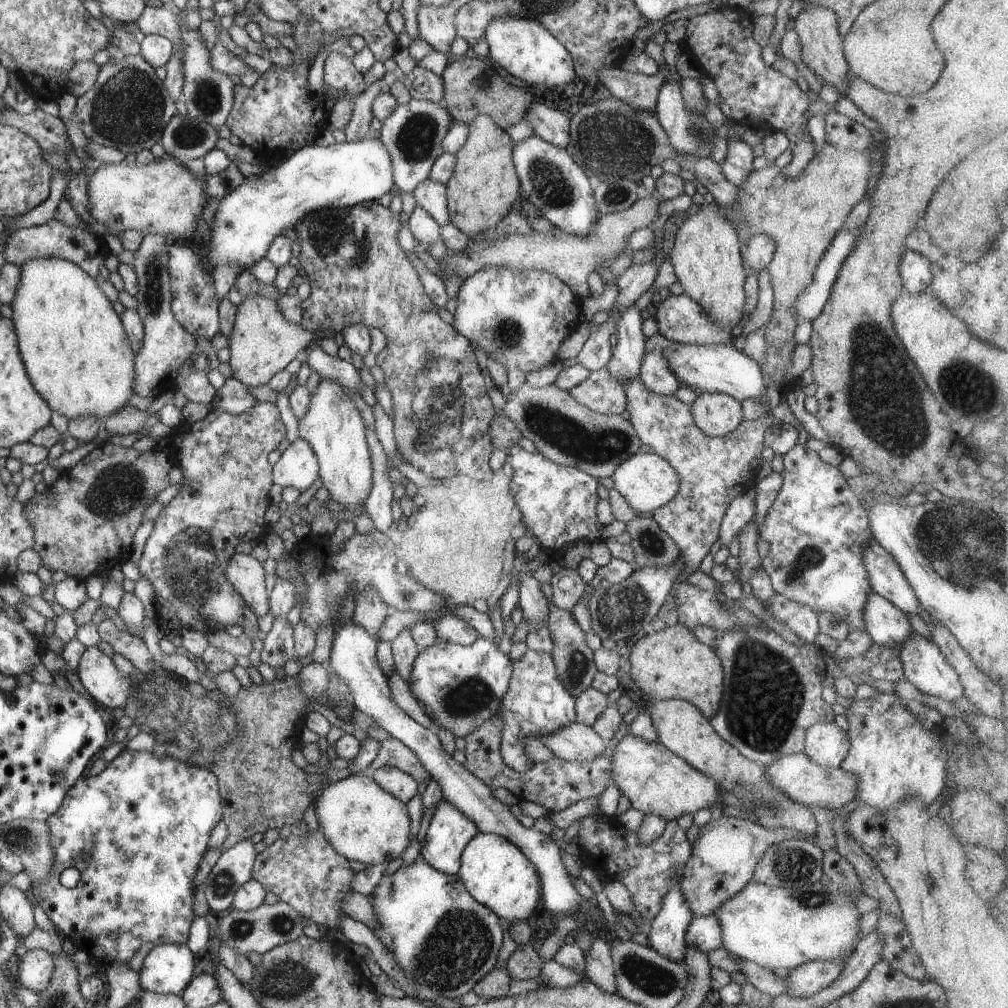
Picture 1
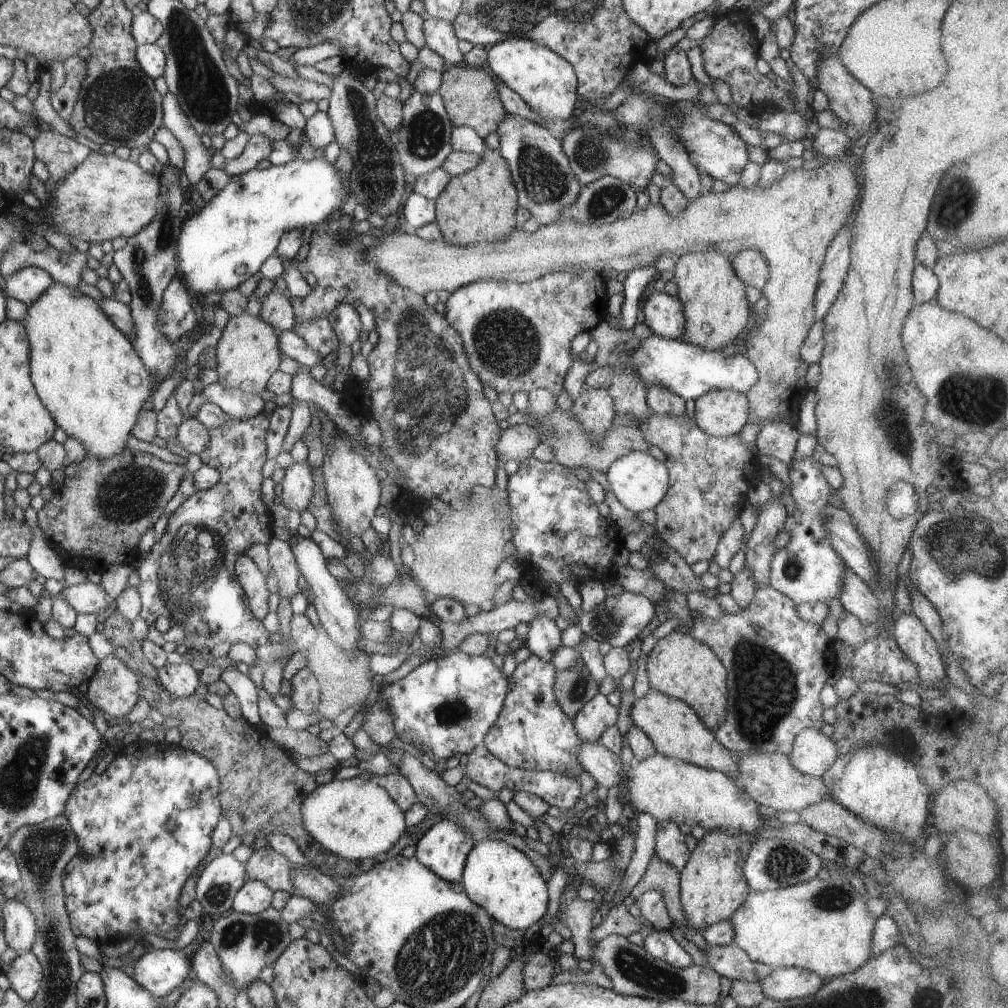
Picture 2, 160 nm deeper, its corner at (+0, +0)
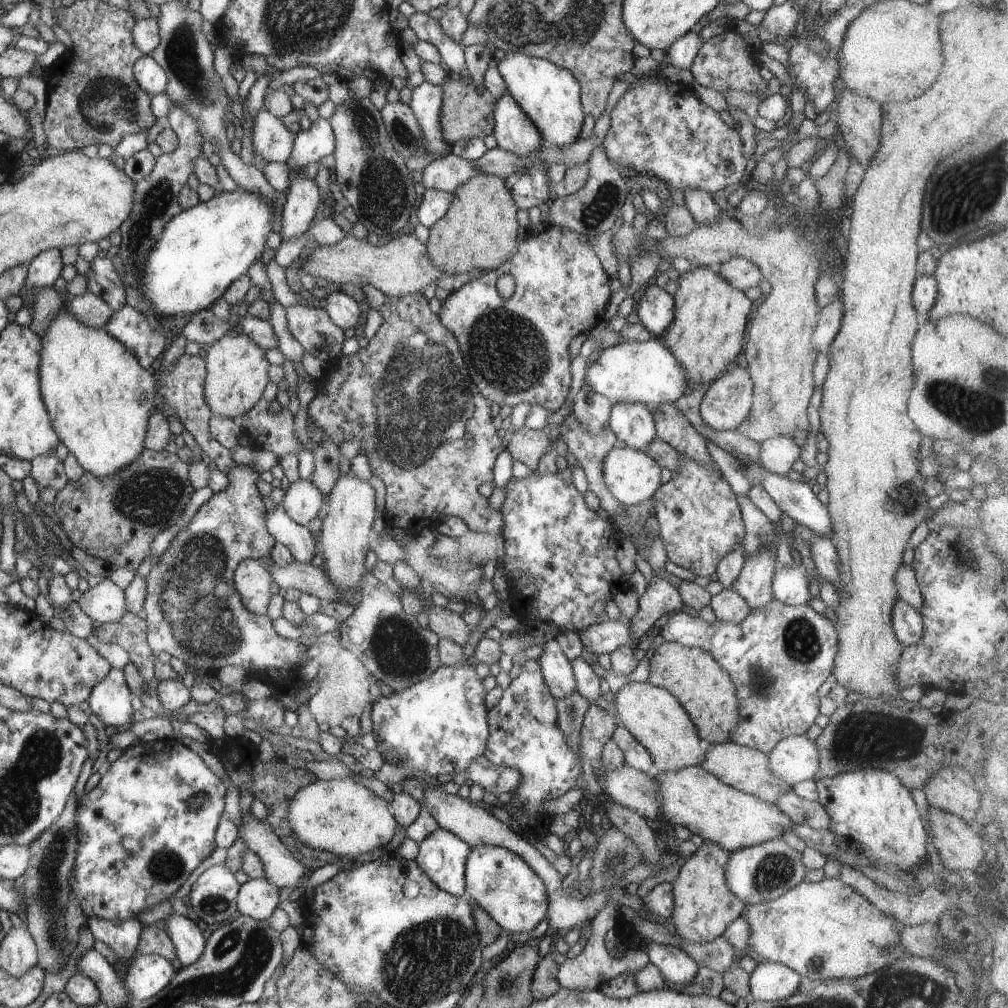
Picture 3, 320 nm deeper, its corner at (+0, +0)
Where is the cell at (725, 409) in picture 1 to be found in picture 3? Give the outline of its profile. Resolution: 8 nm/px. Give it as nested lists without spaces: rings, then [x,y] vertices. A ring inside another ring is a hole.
[[[730,368],[706,389],[699,406],[700,418],[715,431],[736,430],[750,412],[753,388],[747,368]]]

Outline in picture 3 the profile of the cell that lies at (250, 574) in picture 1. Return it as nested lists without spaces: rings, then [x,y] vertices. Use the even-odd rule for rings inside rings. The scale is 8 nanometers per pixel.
[[[244,559],[235,568],[232,580],[244,608],[257,615],[266,615],[273,578],[264,568],[263,560]]]

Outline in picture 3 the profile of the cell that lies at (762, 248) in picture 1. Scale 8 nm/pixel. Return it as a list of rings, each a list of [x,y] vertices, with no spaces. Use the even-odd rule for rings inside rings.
[[[732,257],[722,264],[719,275],[735,289],[745,292],[762,281],[760,269],[744,257]]]

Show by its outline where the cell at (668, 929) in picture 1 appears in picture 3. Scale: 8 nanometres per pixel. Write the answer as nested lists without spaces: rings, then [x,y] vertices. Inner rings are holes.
[[[649,942],[646,952],[649,962],[656,966],[664,977],[664,987],[676,992],[684,992],[695,979],[700,967],[686,951],[670,945]]]

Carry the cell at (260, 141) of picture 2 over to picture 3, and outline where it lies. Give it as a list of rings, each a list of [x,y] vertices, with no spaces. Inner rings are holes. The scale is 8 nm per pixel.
[[[264,107],[257,114],[253,126],[258,154],[267,162],[287,162],[297,134]]]

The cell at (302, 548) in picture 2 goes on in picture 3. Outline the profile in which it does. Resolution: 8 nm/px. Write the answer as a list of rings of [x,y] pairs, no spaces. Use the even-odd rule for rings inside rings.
[[[282,502],[265,514],[265,527],[275,538],[276,543],[282,543],[290,549],[296,561],[311,562],[316,554],[318,542],[315,541],[308,527],[300,526],[290,518]]]

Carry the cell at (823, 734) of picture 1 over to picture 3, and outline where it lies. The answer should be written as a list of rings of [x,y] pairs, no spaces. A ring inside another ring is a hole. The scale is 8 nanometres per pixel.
[[[806,735],[782,739],[767,755],[772,774],[788,787],[813,779],[819,767],[817,746]]]

